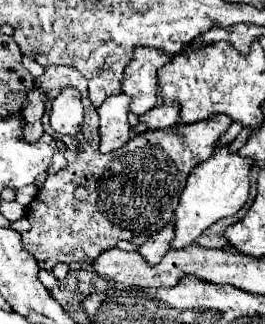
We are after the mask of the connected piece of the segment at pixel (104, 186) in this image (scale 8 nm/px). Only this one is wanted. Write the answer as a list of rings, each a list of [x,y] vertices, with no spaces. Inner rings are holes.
[[[49,66],[43,76],[35,78],[35,86],[49,96],[47,110],[51,110],[51,102],[61,94],[63,86],[77,88],[85,108],[85,122],[75,136],[55,136],[55,140],[65,146],[67,168],[59,174],[47,176],[37,196],[27,206],[25,216],[31,222],[31,230],[21,234],[21,242],[23,250],[27,250],[43,270],[51,270],[57,262],[65,262],[71,270],[79,270],[87,262],[93,262],[101,252],[115,248],[119,240],[155,234],[155,230],[173,218],[189,172],[213,154],[217,140],[233,122],[229,116],[217,114],[193,124],[147,130],[133,136],[119,152],[99,154],[97,110],[89,100],[83,74],[69,66]],[[77,186],[89,190],[85,200],[75,198]]]

